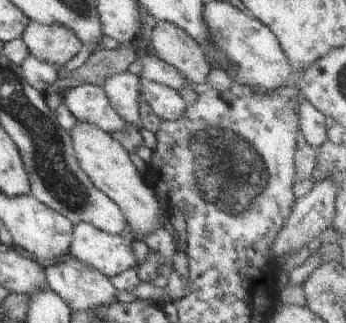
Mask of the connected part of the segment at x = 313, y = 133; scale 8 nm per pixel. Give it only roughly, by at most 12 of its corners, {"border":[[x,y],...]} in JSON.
{"border":[[297,99],[299,133],[312,148],[328,140],[323,115]]}

